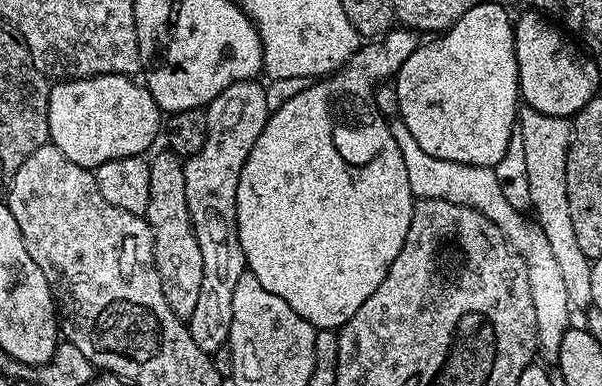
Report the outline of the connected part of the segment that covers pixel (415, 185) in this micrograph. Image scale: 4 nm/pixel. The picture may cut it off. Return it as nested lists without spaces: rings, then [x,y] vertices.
[[[401,122],[390,124],[392,138],[396,138],[396,146],[400,146],[400,154],[404,158],[404,170],[408,170],[408,186],[412,186],[412,194],[418,200],[447,200],[460,206],[474,208],[484,218],[492,221],[504,234],[504,238],[509,242],[510,247],[521,256],[526,264],[528,272],[528,286],[532,294],[532,306],[536,306],[536,326],[538,327],[538,352],[546,355],[550,362],[557,361],[560,354],[560,342],[564,342],[564,334],[567,328],[571,327],[572,309],[568,302],[568,294],[564,290],[564,277],[560,274],[560,266],[556,263],[556,257],[552,255],[552,246],[548,246],[548,238],[544,238],[544,230],[534,223],[529,215],[523,214],[519,209],[506,200],[502,192],[502,182],[498,179],[498,173],[494,168],[477,168],[471,164],[461,164],[460,162],[448,162],[444,158],[432,158],[432,154],[424,154],[420,150],[420,142],[412,138],[412,130]]]

